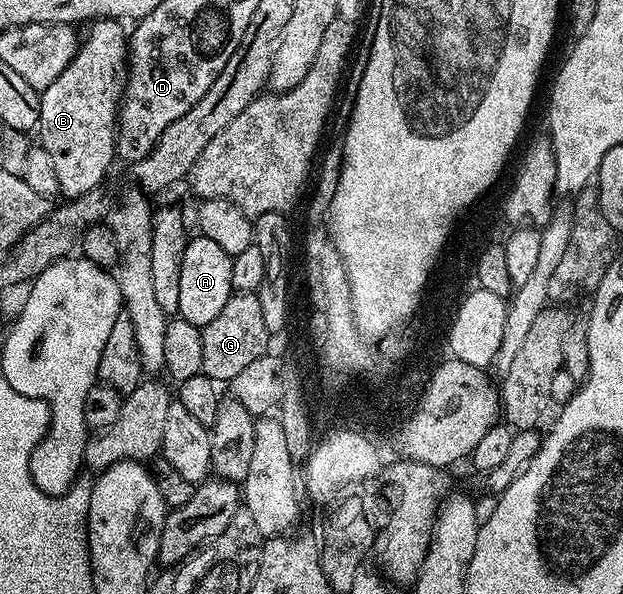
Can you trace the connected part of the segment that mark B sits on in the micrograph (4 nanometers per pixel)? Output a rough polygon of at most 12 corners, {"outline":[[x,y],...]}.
{"outline":[[92,21],[39,95],[59,194],[98,191],[117,158],[129,34]]}

